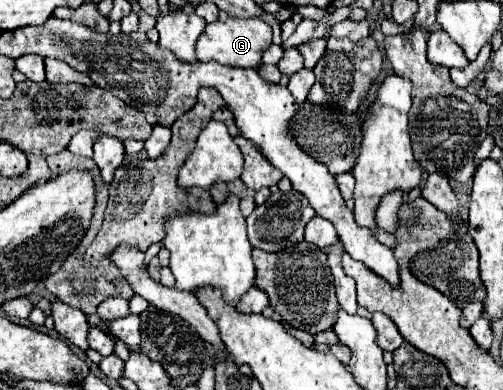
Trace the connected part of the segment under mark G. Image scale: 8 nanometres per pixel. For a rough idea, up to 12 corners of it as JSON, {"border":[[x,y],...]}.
{"border":[[260,18],[212,22],[196,44],[200,62],[258,68],[272,44]]}

